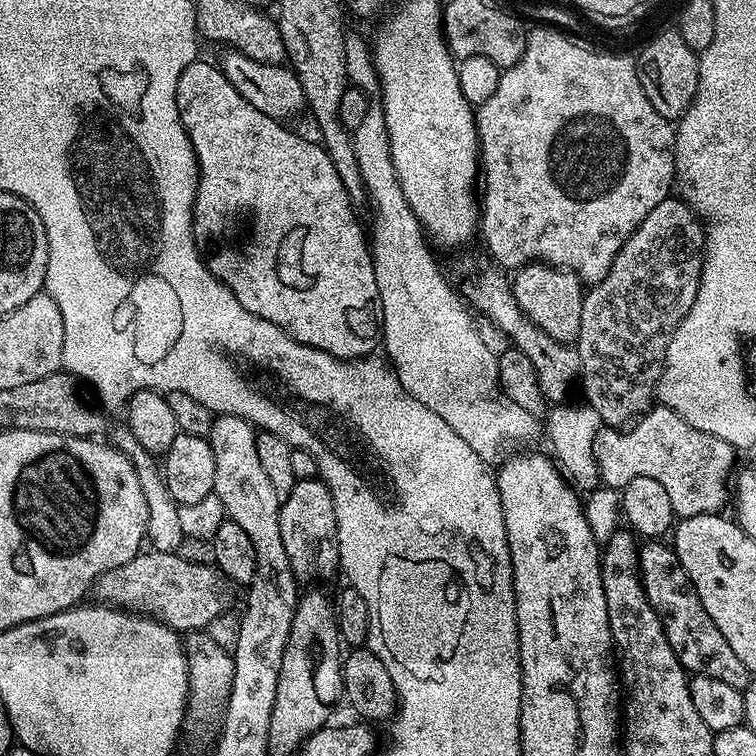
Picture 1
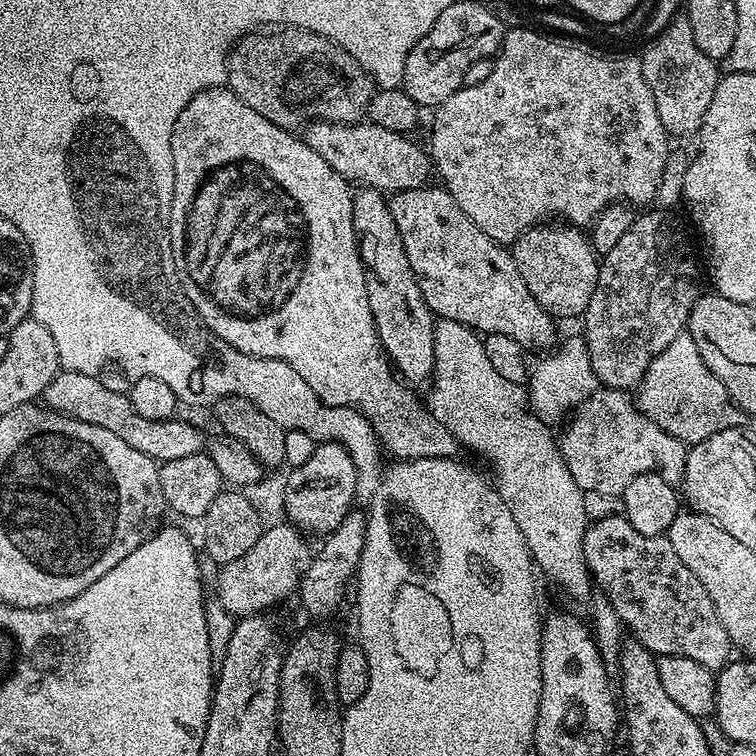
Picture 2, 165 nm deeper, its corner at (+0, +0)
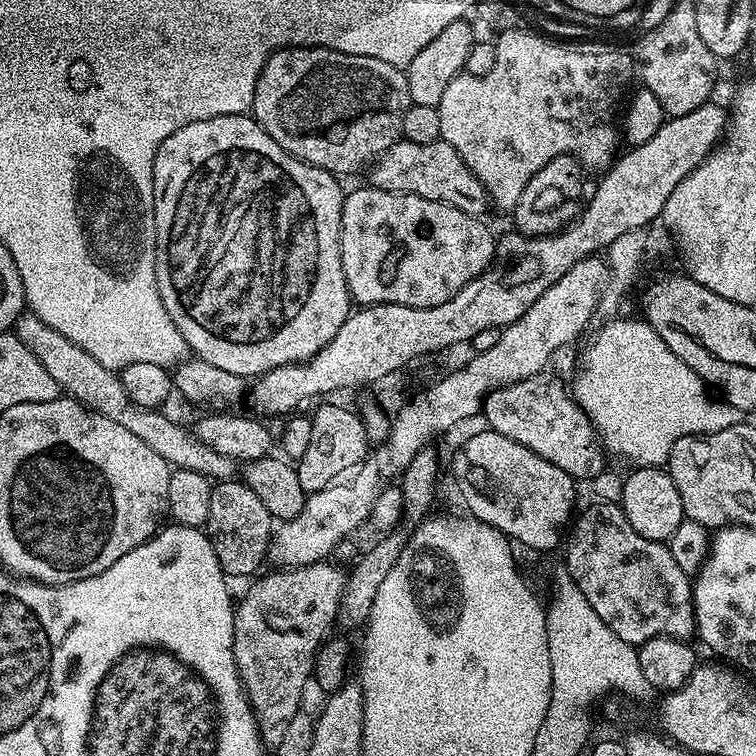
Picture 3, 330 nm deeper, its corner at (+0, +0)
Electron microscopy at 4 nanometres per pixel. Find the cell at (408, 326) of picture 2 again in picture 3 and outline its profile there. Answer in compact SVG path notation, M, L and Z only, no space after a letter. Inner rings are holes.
M435 447L423 448L406 466L398 480L398 487L404 499L404 518L389 533L381 535L379 540L368 552L364 553L352 572L347 575L344 583L344 593L340 599L340 614L338 617L339 627L359 629L368 620L370 610L374 606L374 594L378 594L378 586L386 579L386 574L390 574L399 554L408 544L413 533L426 517L433 511L432 503L436 500L436 479L440 476L440 460L436 457Z

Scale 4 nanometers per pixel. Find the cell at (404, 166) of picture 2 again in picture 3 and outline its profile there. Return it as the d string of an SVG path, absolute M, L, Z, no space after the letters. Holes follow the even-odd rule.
M401 138L394 146L390 146L388 152L377 158L376 163L371 165L371 172L371 187L383 192L401 192L440 200L471 216L483 217L484 211L490 208L488 191L482 186L482 182L478 182L470 166L462 162L458 150L441 139L419 144Z

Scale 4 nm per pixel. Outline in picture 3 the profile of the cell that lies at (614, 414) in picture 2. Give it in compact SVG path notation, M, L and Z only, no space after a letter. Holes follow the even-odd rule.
M552 370L539 372L522 382L514 382L489 392L484 397L482 420L488 423L485 425L491 431L534 450L534 454L546 458L546 462L554 462L554 466L566 470L566 474L577 481L591 481L605 471L606 452L595 428L573 400L566 384ZM540 424L544 424L544 428L540 428Z

